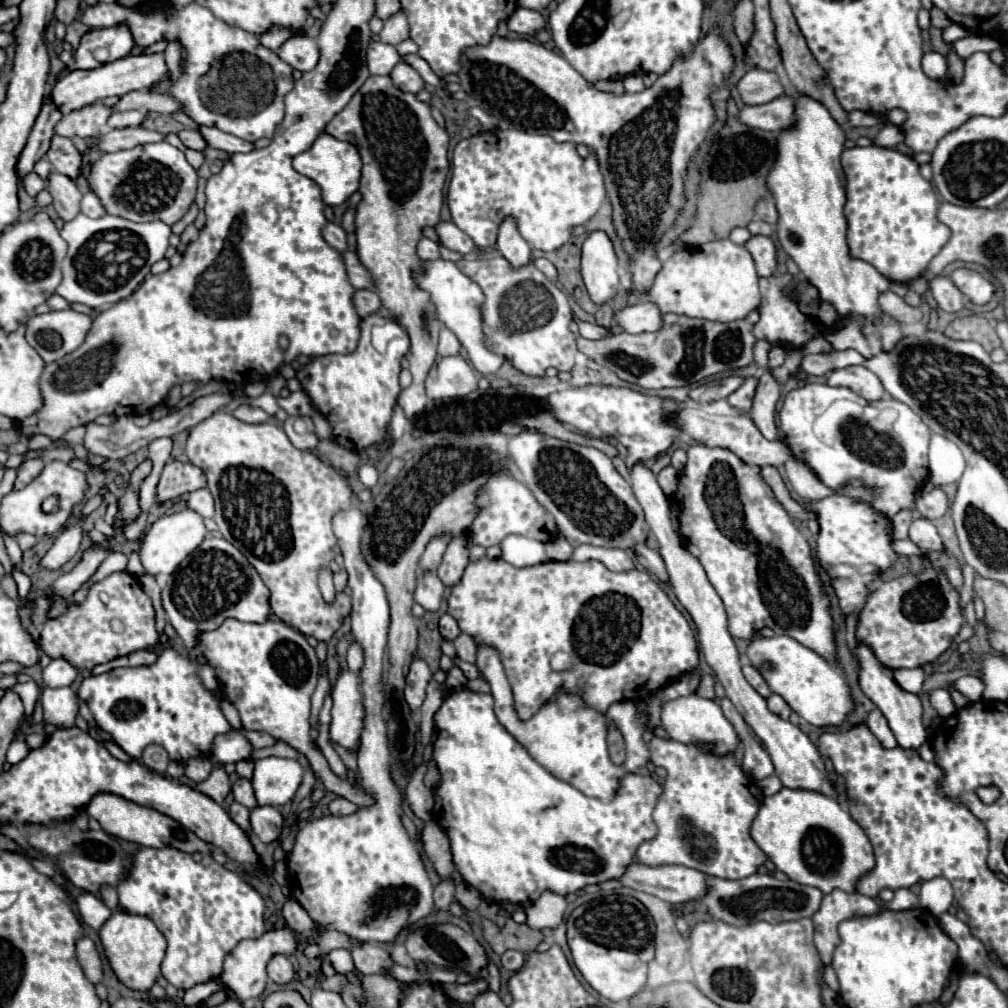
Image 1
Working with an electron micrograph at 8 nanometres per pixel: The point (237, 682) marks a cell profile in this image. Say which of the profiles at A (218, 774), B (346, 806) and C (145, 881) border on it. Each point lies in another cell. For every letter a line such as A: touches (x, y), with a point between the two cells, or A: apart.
A: apart
B: touches (348, 800)
C: apart

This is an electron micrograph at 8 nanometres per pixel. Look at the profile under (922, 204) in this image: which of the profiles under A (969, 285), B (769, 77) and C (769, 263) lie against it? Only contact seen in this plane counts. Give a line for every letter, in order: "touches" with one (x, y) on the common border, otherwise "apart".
A: apart
B: apart
C: apart

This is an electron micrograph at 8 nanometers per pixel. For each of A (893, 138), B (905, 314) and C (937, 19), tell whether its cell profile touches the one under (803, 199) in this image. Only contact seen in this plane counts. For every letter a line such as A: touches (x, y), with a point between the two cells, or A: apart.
A: apart
B: touches (886, 312)
C: apart

